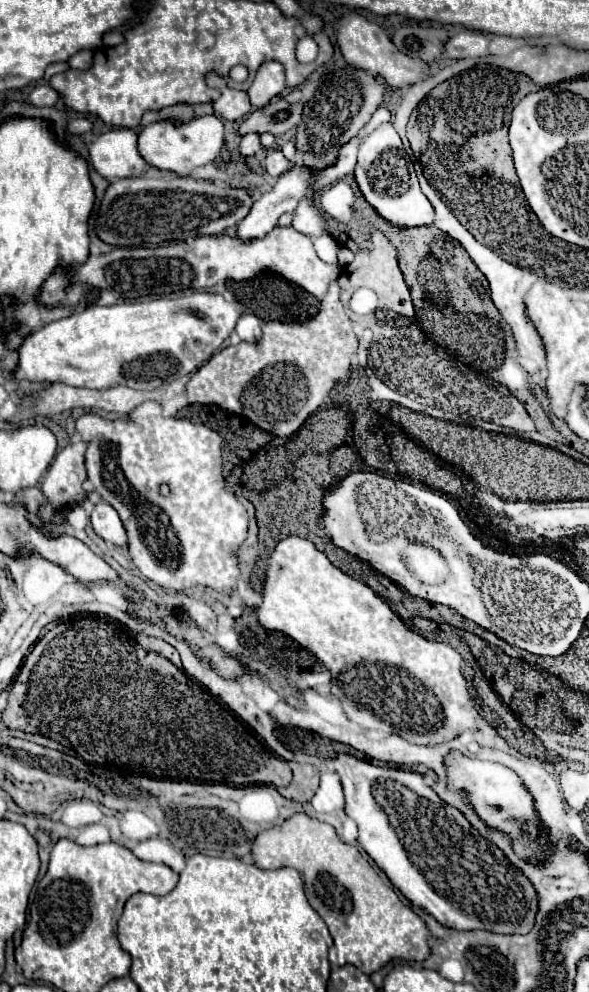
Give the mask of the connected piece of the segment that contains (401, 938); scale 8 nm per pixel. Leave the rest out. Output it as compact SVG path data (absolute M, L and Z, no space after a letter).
M297 813L283 825L259 833L253 841L253 857L261 869L293 867L301 873L307 901L327 923L333 937L335 949L330 949L328 955L332 967L351 963L371 975L393 959L419 963L431 955L427 943L431 933L425 921L383 883L357 847L337 837L331 825Z

